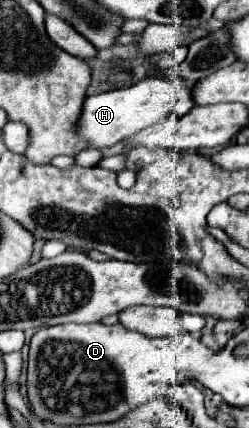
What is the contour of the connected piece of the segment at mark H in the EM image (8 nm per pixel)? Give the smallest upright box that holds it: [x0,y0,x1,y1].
[79,75,197,149]

